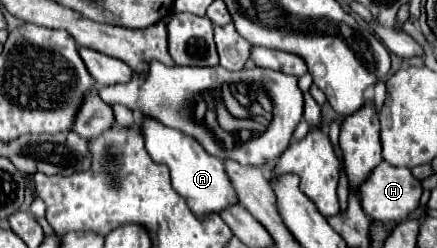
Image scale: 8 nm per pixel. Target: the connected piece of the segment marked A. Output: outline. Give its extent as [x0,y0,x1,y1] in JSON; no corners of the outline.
[139,118,239,218]

